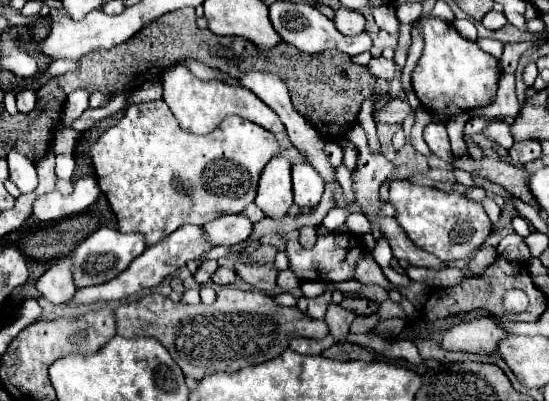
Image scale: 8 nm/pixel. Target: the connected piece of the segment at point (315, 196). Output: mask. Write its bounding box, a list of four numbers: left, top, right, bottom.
[292,162,324,208]

